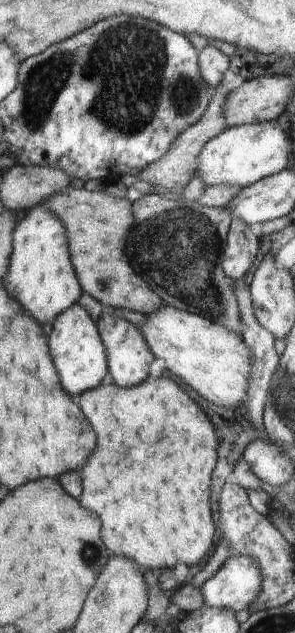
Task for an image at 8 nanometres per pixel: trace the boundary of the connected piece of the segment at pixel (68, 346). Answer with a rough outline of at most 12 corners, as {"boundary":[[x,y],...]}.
{"boundary":[[79,303],[55,320],[49,343],[74,394],[111,372],[99,321]]}

